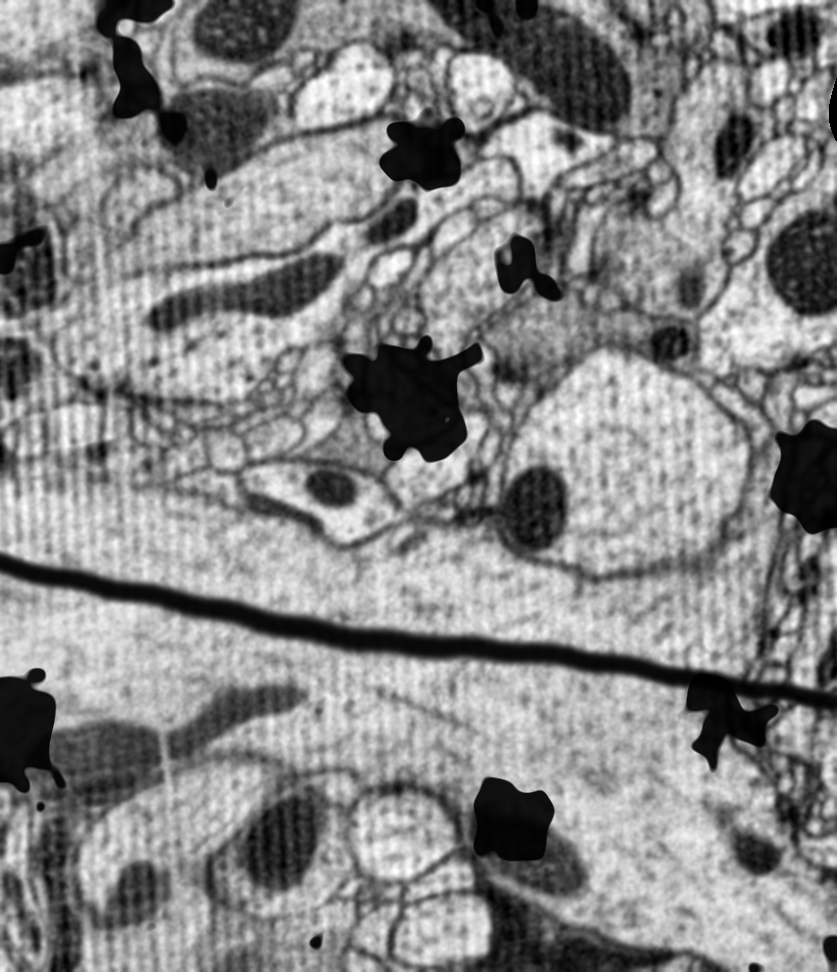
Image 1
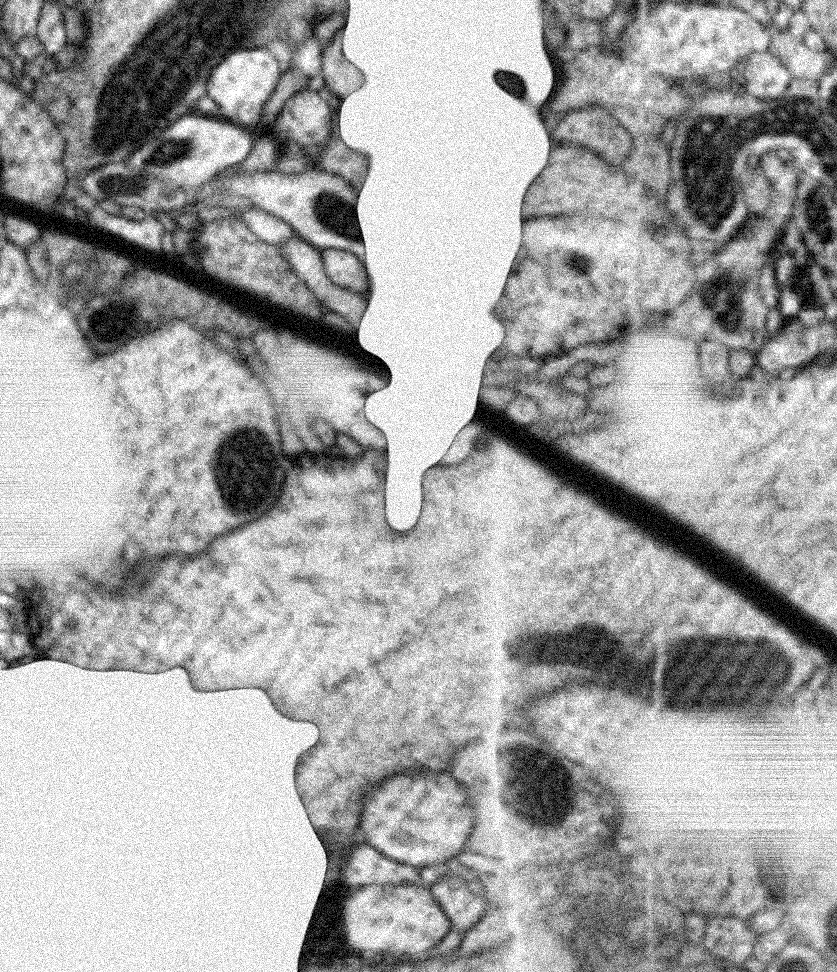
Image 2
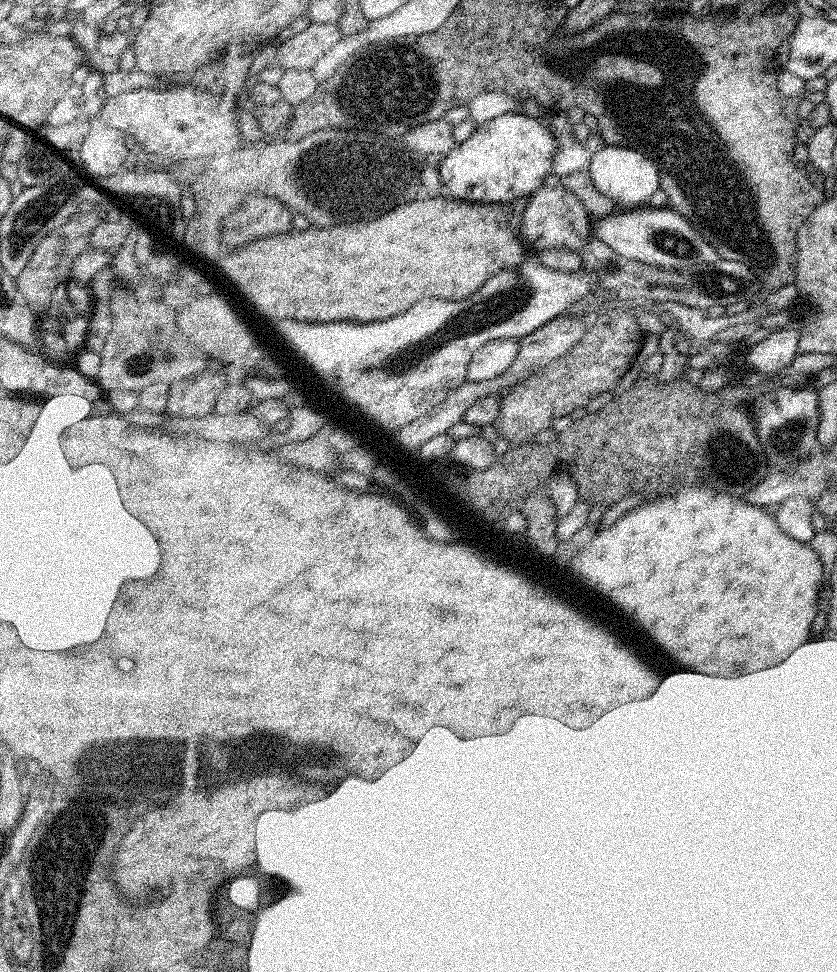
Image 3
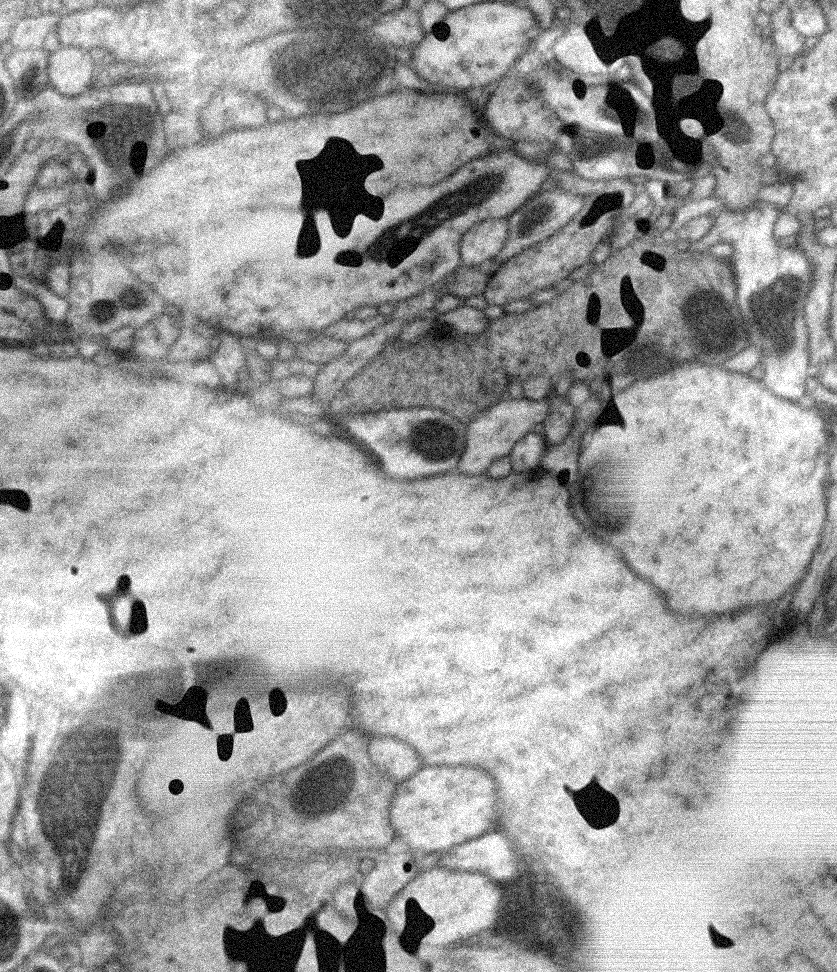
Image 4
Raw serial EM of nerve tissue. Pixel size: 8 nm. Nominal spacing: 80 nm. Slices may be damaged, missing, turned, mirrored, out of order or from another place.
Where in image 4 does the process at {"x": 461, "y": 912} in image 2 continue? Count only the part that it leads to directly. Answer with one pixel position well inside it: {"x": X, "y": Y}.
{"x": 392, "y": 872}

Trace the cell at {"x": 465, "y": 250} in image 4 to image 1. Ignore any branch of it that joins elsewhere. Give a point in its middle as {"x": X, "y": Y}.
{"x": 392, "y": 267}

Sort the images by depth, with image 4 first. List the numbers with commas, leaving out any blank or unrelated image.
4, 3, 2, 1

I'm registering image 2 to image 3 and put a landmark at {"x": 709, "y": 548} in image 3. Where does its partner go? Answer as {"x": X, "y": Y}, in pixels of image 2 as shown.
{"x": 135, "y": 404}

